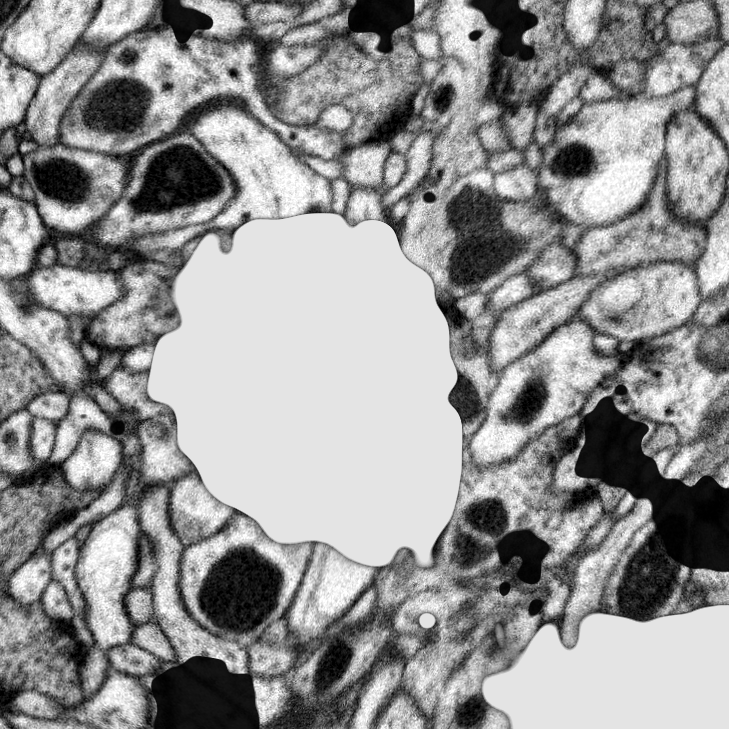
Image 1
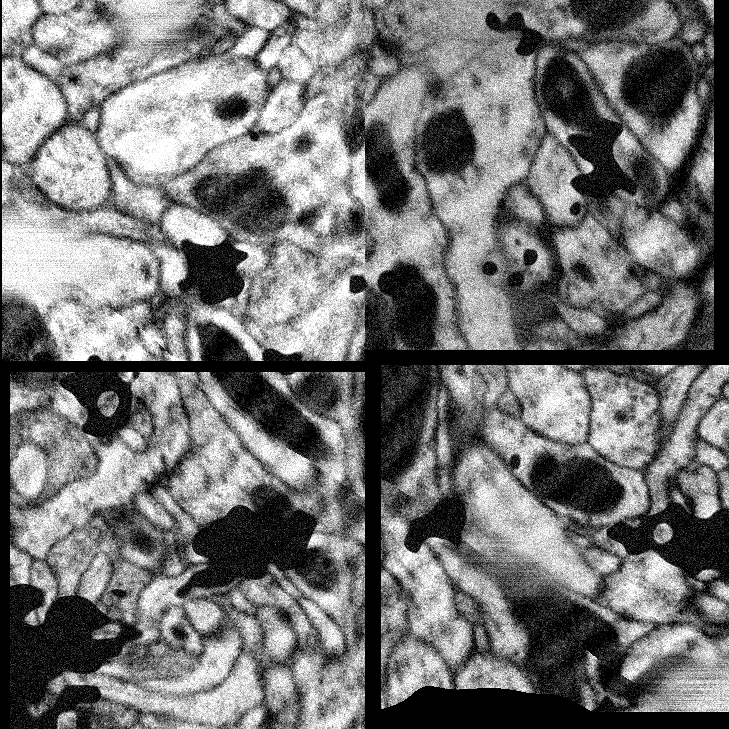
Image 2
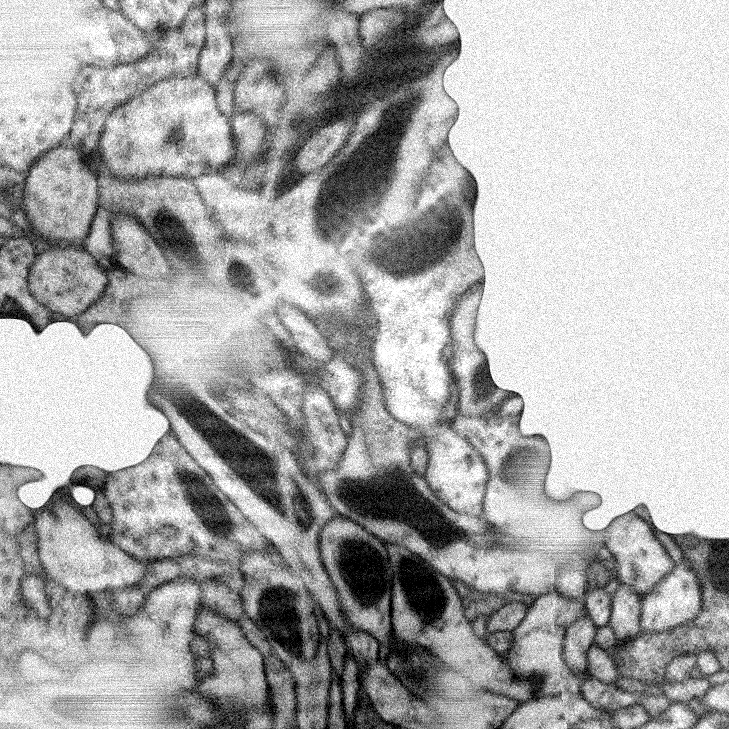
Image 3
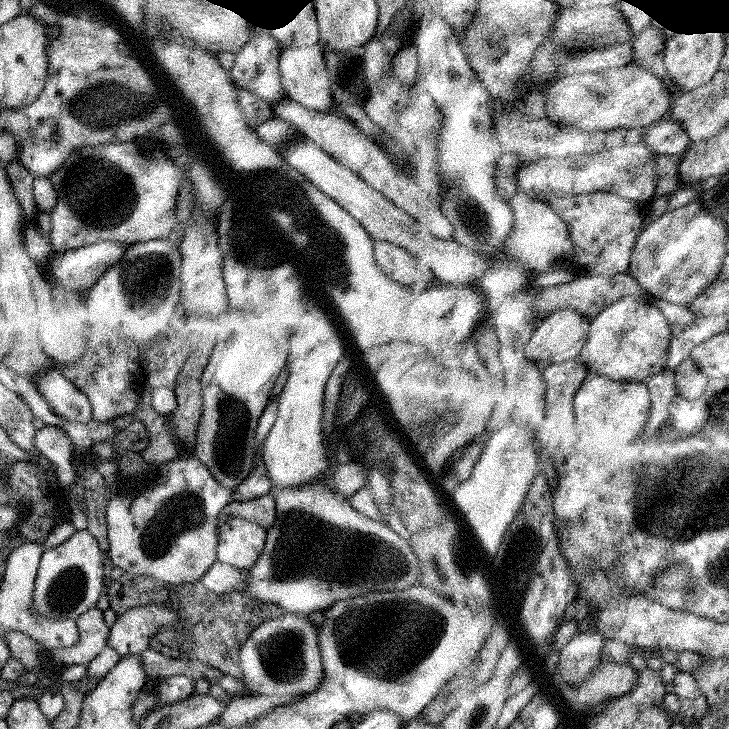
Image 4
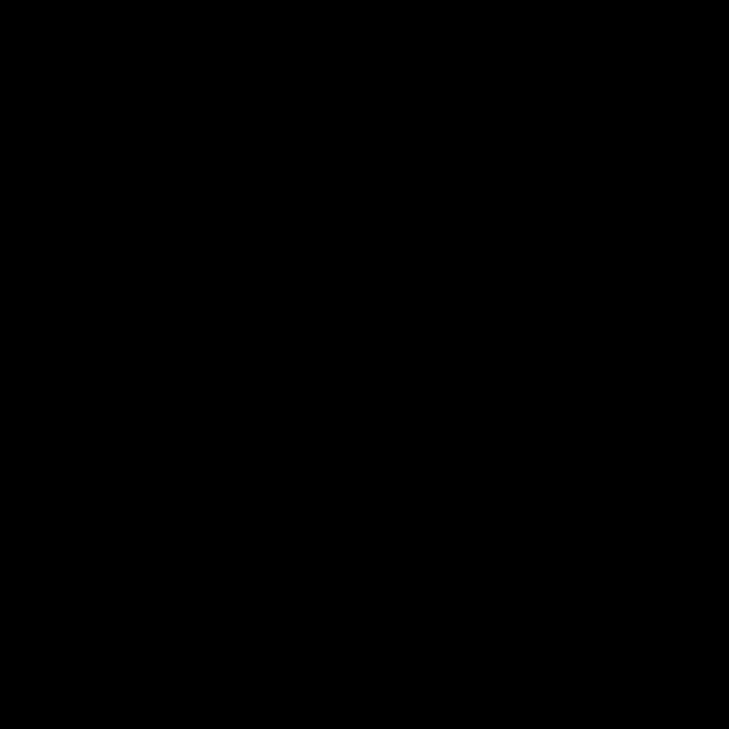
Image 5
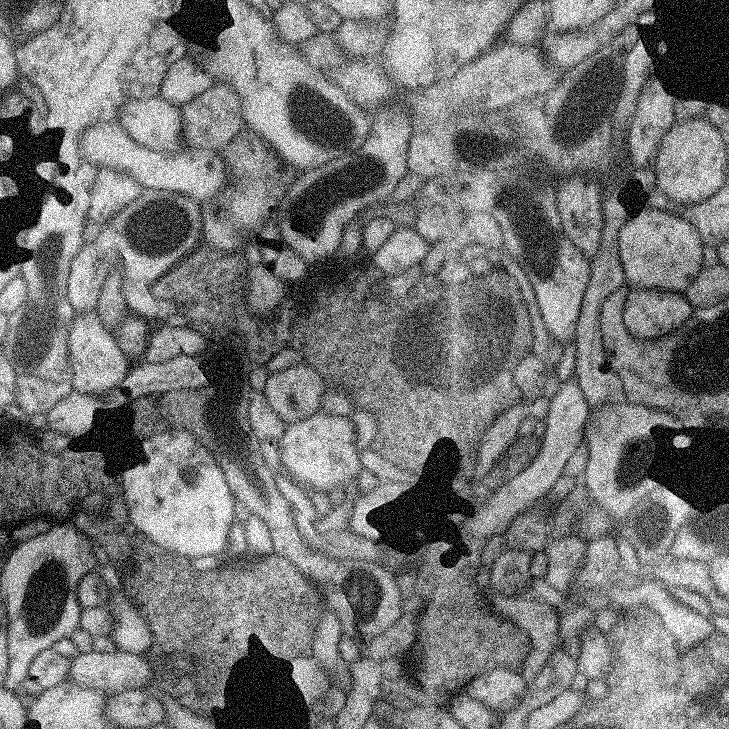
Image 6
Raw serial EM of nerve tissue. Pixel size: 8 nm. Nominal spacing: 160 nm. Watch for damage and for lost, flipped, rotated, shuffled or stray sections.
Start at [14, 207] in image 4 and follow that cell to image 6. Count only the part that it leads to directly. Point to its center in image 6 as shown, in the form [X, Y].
[99, 365]

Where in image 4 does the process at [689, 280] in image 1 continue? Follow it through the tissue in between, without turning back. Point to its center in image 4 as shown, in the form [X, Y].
[611, 411]

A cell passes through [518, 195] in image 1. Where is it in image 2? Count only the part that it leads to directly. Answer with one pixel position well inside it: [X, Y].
[284, 102]

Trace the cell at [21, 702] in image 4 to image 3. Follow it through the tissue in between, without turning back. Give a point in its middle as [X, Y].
[679, 719]

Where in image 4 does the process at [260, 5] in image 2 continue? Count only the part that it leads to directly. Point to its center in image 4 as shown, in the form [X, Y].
[606, 228]

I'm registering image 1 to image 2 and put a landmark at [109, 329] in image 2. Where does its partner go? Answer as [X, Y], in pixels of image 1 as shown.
[632, 382]

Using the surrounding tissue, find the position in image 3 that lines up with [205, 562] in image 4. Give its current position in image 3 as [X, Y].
[491, 517]

